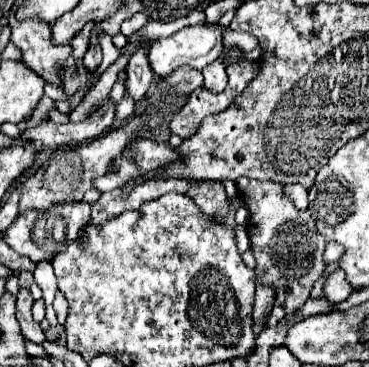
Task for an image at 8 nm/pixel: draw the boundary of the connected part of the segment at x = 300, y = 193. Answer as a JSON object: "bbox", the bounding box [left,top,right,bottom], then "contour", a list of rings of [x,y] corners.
{"bbox":[284,184,308,210],"contour":[[[286,184],[284,186],[284,194],[286,198],[290,198],[290,202],[298,208],[298,210],[306,210],[308,208],[308,190],[300,184]]]}

